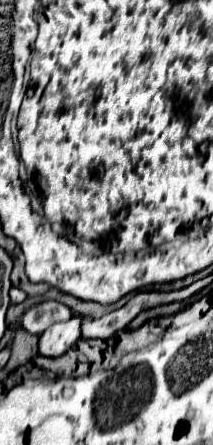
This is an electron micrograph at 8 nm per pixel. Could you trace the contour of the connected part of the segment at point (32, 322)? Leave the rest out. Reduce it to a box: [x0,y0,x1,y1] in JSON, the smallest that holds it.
[22,301,72,335]

